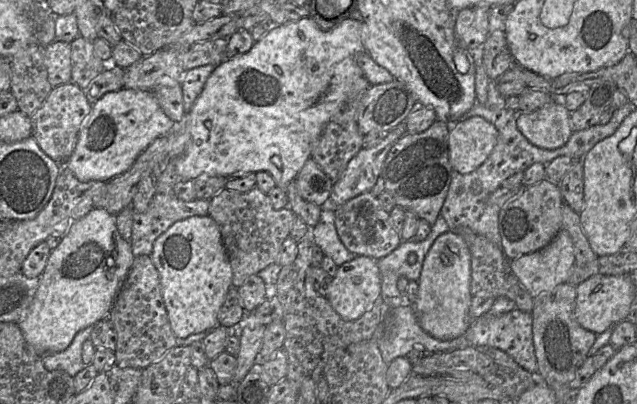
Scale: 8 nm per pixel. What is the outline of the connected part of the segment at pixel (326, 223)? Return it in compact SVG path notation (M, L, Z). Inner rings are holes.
M322 209L319 222L310 228L313 241L325 256L330 257L339 267L353 260L357 255L350 252L340 240L335 226L335 212Z

